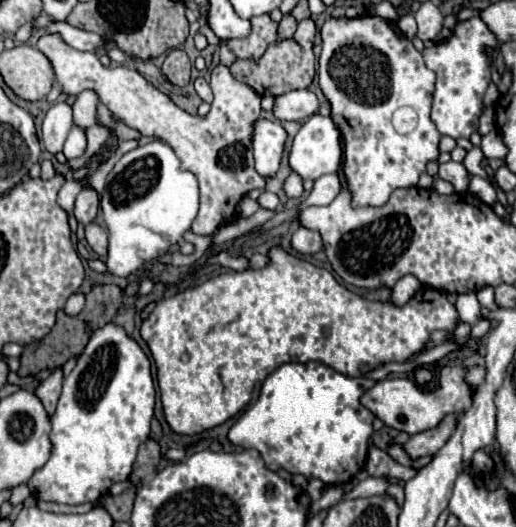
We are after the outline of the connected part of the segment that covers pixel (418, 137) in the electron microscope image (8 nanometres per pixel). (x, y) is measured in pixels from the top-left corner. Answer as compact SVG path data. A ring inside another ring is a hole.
M329 17L321 29L323 51L319 57L319 85L325 97L331 101L331 119L339 127L345 141L345 165L347 187L353 193L353 205L381 207L399 187L415 187L419 175L425 171L429 161L439 157L439 139L435 123L431 121L431 101L435 91L435 73L425 67L423 55L413 43L395 33L395 29L379 17L355 17L355 19L333 19ZM399 107L413 107L417 111L417 127L401 135L393 129L391 115Z

